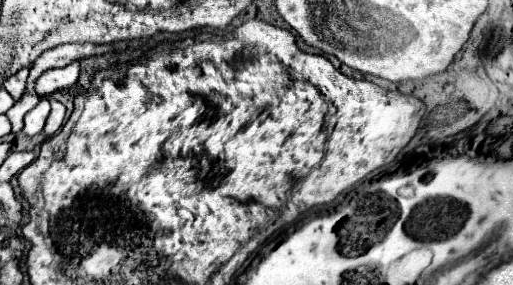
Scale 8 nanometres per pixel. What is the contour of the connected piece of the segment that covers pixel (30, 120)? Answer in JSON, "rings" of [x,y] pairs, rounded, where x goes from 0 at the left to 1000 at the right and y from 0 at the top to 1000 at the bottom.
{"rings":[[[78,347],[78,361],[62,389],[55,389],[47,411],[47,467],[51,474],[74,474],[86,453],[94,396],[97,396],[97,354]]]}

